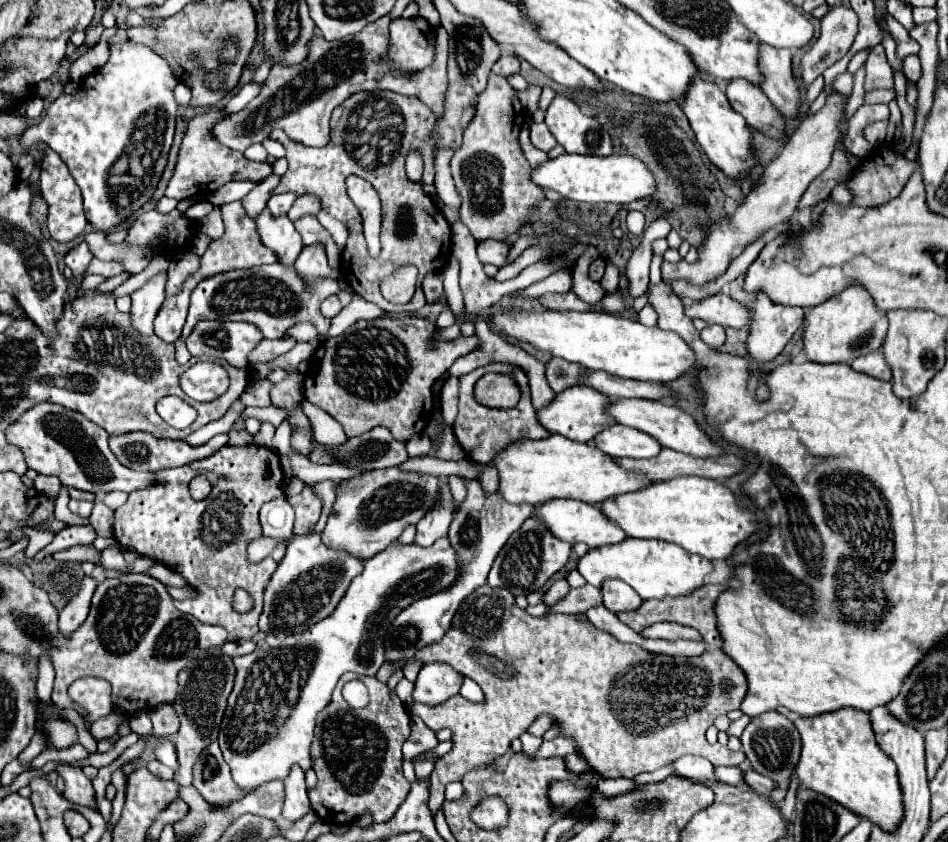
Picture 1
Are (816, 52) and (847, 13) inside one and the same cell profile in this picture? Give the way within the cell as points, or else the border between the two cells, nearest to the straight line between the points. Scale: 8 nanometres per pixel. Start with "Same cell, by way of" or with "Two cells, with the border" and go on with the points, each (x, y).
Same cell, by way of (828, 29)

